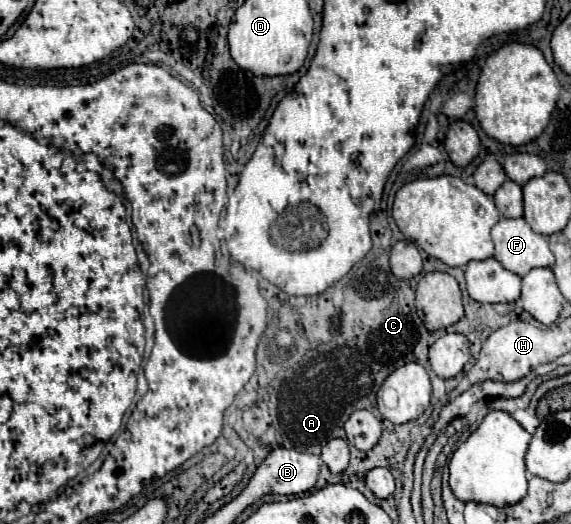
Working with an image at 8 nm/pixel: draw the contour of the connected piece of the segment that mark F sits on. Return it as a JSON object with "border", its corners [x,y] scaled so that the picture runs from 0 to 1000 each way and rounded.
{"border":[[[877,418],[863,441],[867,494],[895,521],[916,529],[937,510],[968,510],[961,452],[937,445],[919,418]]]}

